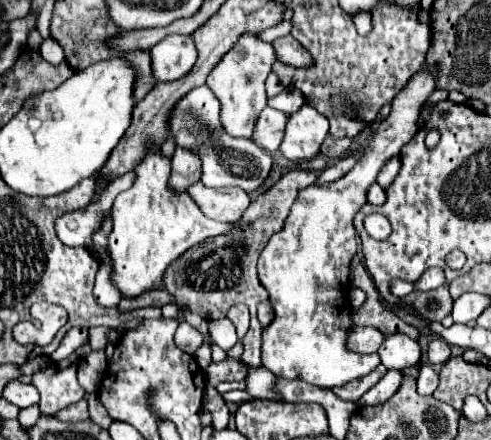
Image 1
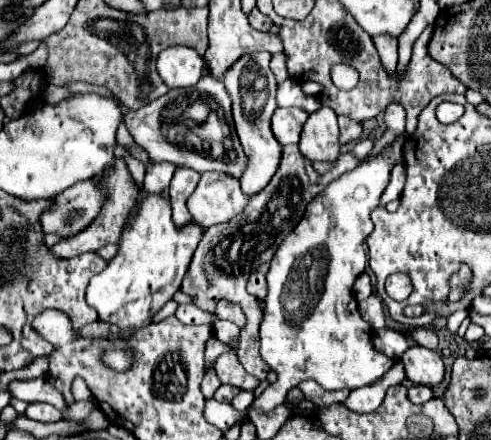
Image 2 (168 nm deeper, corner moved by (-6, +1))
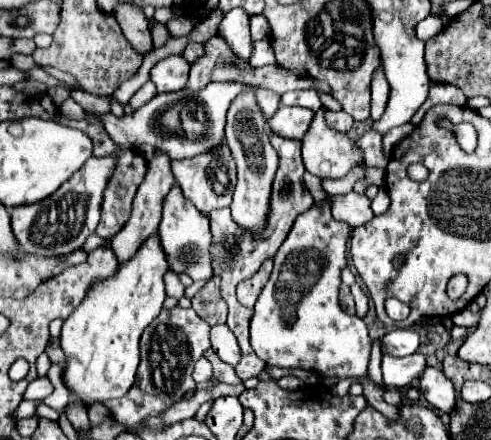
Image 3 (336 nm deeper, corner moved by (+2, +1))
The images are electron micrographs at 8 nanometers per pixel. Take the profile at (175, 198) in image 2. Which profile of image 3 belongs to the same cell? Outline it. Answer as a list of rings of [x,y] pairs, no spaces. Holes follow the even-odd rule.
[[[174,185],[164,199],[164,211],[162,211],[158,235],[160,235],[162,247],[168,255],[170,269],[174,273],[188,273],[194,281],[212,277],[210,253],[208,253],[212,235],[210,235],[210,227],[208,227],[208,217],[198,213],[196,207],[192,207],[192,203],[188,203],[188,199],[184,199],[178,185]]]

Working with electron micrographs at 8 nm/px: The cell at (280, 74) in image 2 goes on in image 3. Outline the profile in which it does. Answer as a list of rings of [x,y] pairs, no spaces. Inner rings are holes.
[[[258,89],[258,103],[260,103],[260,109],[262,109],[264,117],[270,119],[272,113],[280,105],[280,95],[276,95],[274,91],[268,91],[268,89]]]

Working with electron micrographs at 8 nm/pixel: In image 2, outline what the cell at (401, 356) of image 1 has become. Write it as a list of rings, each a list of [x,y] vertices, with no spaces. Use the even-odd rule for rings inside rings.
[[[412,345],[400,357],[400,361],[404,363],[406,377],[416,385],[436,387],[438,383],[444,381],[444,363],[438,351],[432,351],[420,345]]]

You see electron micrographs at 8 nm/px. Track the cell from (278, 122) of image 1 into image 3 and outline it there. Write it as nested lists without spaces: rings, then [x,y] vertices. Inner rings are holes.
[[[278,107],[278,111],[270,117],[268,127],[274,135],[286,137],[286,139],[302,139],[310,121],[312,121],[312,111],[304,107]]]

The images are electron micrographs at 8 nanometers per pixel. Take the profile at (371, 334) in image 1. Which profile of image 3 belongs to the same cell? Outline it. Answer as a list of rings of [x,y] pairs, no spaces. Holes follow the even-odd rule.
[[[394,329],[386,333],[380,339],[380,343],[382,343],[382,353],[388,353],[392,357],[406,357],[416,353],[420,345],[420,337],[412,329]]]

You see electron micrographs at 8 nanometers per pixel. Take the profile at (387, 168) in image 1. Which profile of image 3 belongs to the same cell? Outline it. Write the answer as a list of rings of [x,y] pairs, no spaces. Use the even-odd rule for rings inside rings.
[[[346,193],[346,195],[334,195],[332,199],[332,215],[334,219],[346,221],[352,229],[358,225],[364,225],[370,221],[370,217],[374,217],[372,209],[370,209],[370,199],[366,195],[358,195],[358,193]]]

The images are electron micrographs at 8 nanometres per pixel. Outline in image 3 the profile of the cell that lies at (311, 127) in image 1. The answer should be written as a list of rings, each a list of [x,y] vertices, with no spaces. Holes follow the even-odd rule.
[[[320,113],[314,115],[312,127],[302,139],[302,159],[306,169],[322,179],[344,177],[352,167],[364,163],[362,157],[356,157],[348,135],[330,129]]]

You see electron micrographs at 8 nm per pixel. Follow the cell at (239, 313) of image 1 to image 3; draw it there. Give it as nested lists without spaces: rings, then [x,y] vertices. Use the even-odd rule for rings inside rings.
[[[212,279],[198,295],[192,297],[192,309],[210,325],[226,323],[228,307],[220,297],[220,279]]]

